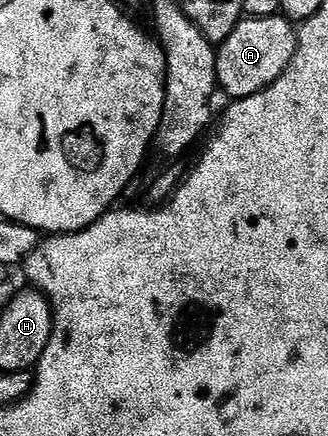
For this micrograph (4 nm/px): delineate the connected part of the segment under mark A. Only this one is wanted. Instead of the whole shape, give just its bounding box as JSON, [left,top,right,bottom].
[216,16,297,99]

